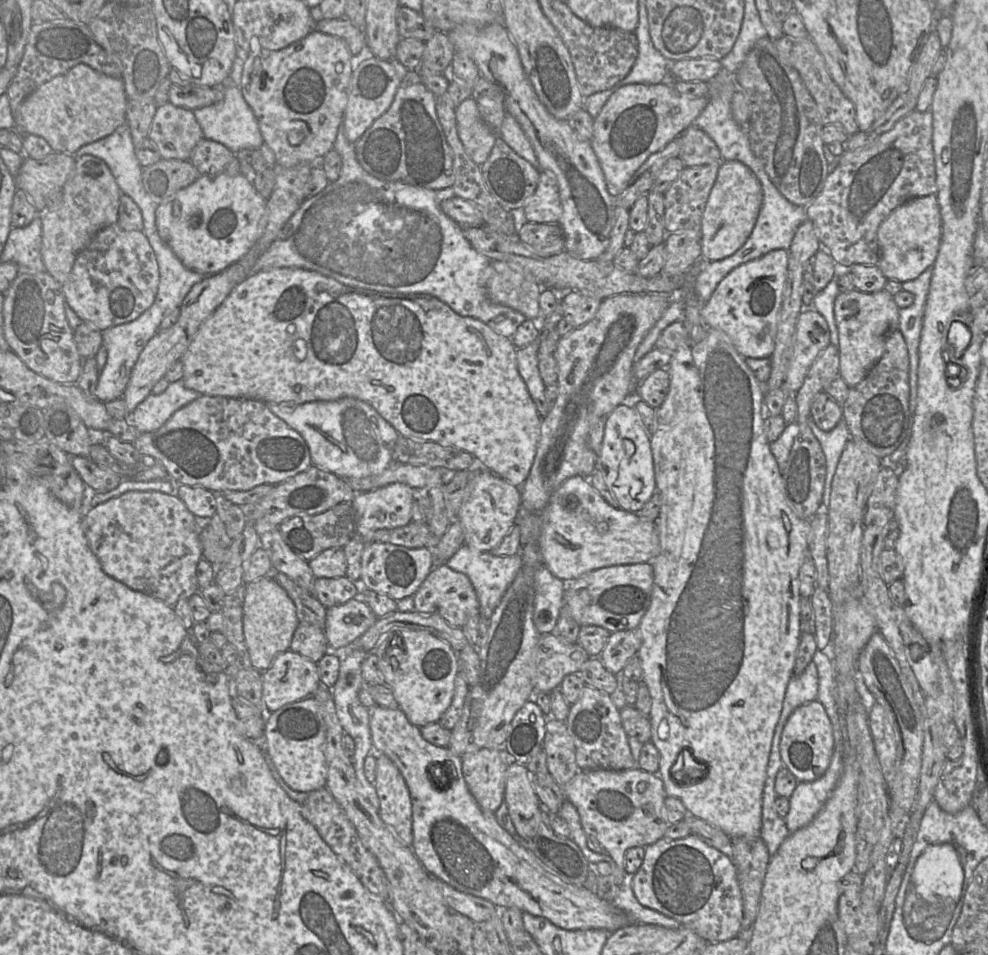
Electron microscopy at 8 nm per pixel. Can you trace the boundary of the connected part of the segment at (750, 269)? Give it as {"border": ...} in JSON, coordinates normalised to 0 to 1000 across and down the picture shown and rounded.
{"border":[[[785,261],[744,280],[710,323],[710,331],[717,342],[734,348],[753,375],[779,376],[783,368],[797,275],[798,263]]]}

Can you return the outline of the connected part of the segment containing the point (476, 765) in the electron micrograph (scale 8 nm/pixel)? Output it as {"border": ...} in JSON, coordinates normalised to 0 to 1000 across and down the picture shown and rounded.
{"border":[[[509,783],[486,784],[468,793],[468,809],[485,845],[501,851],[510,839],[512,808],[517,798]]]}

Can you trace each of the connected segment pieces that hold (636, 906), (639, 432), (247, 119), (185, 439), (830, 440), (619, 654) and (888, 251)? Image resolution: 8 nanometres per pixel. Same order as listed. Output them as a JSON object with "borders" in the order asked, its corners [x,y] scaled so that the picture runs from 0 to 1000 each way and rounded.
{"borders":[[[[619,927],[608,939],[629,953],[638,968],[662,968],[677,973],[685,973],[689,969],[682,962],[663,953],[650,949],[644,941],[640,927]]],[[[628,423],[613,438],[603,491],[609,493],[627,532],[633,535],[644,537],[664,515],[658,457],[642,426]]],[[[228,85],[226,90],[226,104],[214,111],[195,115],[206,145],[222,149],[239,161],[244,156],[262,156],[267,150],[262,136],[261,128],[256,116],[247,105],[243,91],[232,89]]],[[[202,414],[178,430],[161,449],[142,453],[135,466],[143,476],[154,477],[158,485],[163,485],[170,501],[178,507],[205,510],[215,515],[249,514],[264,507],[281,508],[316,487],[308,459],[276,434],[269,422],[258,418]]],[[[821,437],[818,444],[823,455],[828,461],[836,481],[836,501],[832,528],[838,531],[840,527],[843,498],[852,473],[858,462],[862,460],[862,457],[853,437],[848,442],[846,447],[839,452],[829,449]]],[[[646,658],[619,662],[606,689],[614,702],[624,707],[636,691],[645,685],[649,674],[650,668]]],[[[947,204],[923,207],[906,218],[888,241],[889,281],[898,293],[911,296],[925,293],[943,280],[952,249],[952,227]]]]}

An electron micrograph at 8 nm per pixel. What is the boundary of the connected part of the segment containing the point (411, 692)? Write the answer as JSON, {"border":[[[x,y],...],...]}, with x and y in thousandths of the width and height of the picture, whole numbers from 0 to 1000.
{"border":[[[402,658],[388,665],[378,684],[383,689],[389,717],[397,723],[403,741],[414,756],[424,762],[443,756],[459,731],[463,683],[432,661]]]}

